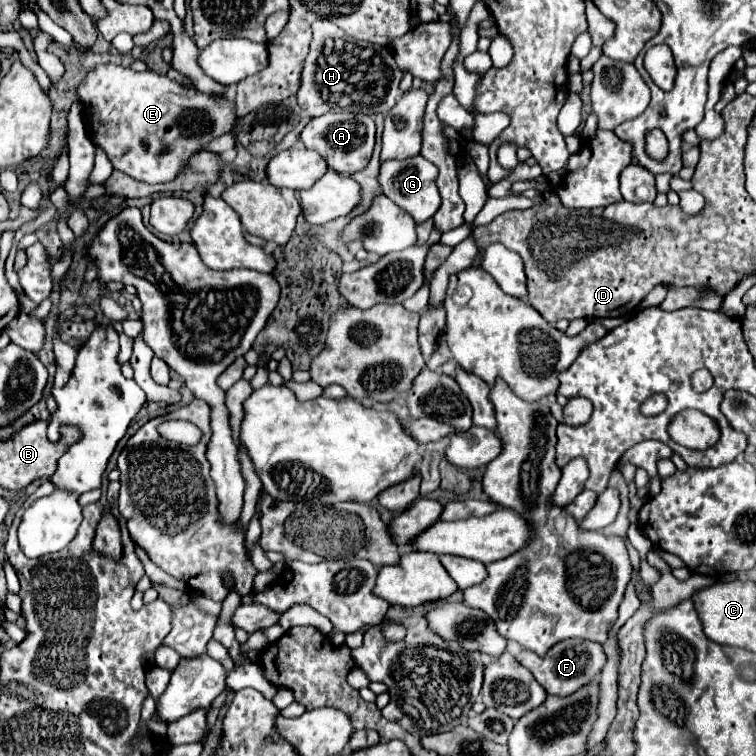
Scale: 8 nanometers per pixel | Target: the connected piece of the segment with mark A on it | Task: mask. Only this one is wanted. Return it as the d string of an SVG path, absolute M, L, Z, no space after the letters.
M327 112L323 116L313 118L305 130L301 132L301 142L305 148L315 148L329 164L329 168L341 174L355 174L365 168L375 146L375 122L367 114L351 114L351 112Z

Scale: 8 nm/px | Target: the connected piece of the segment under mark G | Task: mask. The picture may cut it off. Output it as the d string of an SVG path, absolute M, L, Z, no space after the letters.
M421 154L405 158L405 160L385 160L381 164L381 174L379 174L379 182L383 188L383 194L393 200L397 206L401 206L405 212L409 212L413 216L413 220L417 224L429 220L437 208L439 208L439 190L435 186L435 178L437 178L439 170L435 164L431 164L429 160L425 160Z

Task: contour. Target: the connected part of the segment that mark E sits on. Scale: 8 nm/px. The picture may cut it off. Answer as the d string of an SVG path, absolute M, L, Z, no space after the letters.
M115 64L95 66L77 88L77 94L85 104L85 118L91 140L103 146L113 168L149 184L175 180L185 170L191 156L201 152L203 146L211 140L231 132L235 122L239 120L239 116L235 114L235 104L227 96L201 94L195 88L179 84L157 72L135 72L131 68Z

